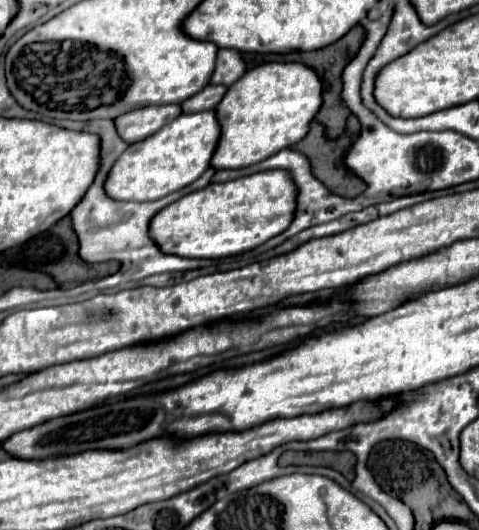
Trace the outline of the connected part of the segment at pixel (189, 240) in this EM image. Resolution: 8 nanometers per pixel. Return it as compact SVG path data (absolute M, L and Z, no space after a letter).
M266 170L222 184L208 184L152 218L152 238L164 252L184 258L236 256L282 234L294 220L298 186L288 170Z

